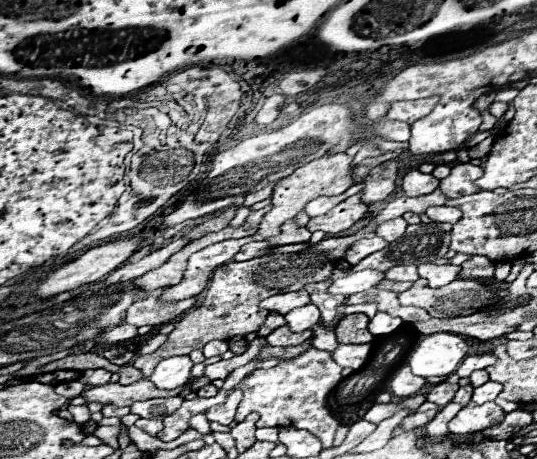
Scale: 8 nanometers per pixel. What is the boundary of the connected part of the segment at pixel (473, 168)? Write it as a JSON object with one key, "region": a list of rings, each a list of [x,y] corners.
{"region":[[[453,164],[451,168],[451,174],[441,180],[439,188],[443,186],[443,194],[447,198],[457,198],[457,196],[465,196],[465,194],[473,194],[473,192],[479,192],[475,180],[483,176],[483,168],[477,166],[477,164]]]}

